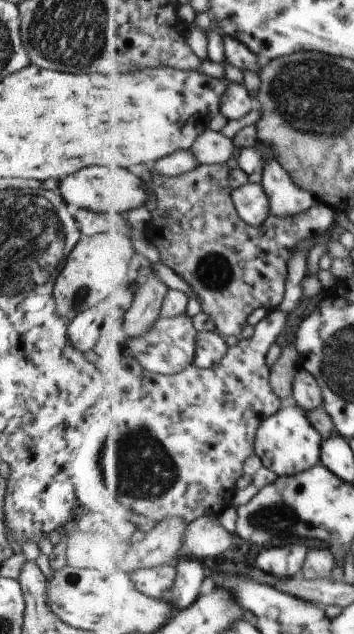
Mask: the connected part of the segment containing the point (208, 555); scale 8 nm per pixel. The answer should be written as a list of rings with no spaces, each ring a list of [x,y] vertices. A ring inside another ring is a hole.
[[[208,515],[191,522],[186,531],[186,541],[182,547],[183,555],[194,555],[202,560],[221,558],[232,545],[237,533],[230,533],[218,515]]]

